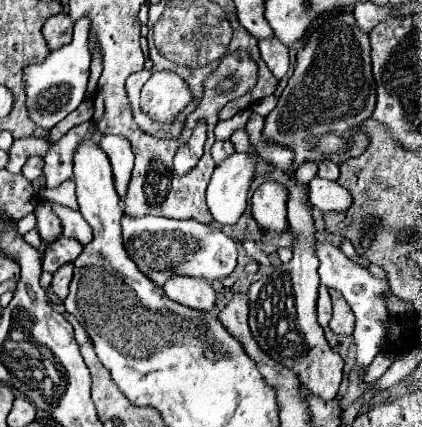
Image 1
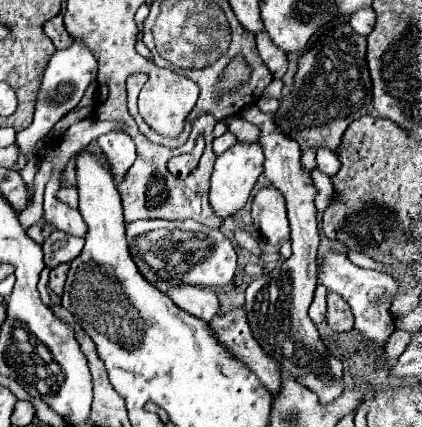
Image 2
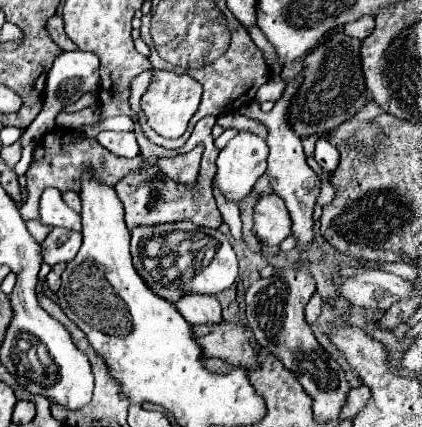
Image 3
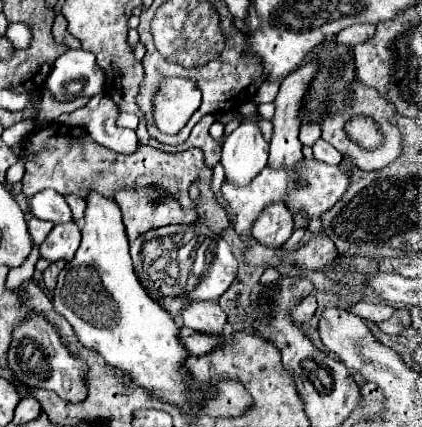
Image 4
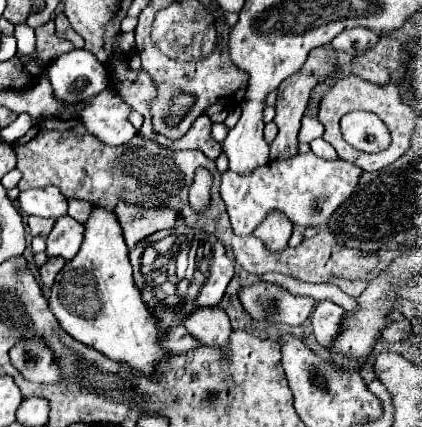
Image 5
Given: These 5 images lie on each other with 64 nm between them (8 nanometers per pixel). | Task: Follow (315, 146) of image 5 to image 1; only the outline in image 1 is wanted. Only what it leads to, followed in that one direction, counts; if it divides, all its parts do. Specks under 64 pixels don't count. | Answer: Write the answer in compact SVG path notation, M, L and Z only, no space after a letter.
M324 158L318 162L318 176L328 178L328 180L336 180L338 178L338 164L334 164L330 158Z

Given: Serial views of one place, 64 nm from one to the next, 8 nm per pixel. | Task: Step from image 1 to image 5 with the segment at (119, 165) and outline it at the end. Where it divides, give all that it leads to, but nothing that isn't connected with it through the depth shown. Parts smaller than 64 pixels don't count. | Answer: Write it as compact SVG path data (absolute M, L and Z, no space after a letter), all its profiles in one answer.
M104 90L94 96L94 100L78 114L78 118L102 142L120 146L136 134L136 128L128 120L130 112L132 108L128 108L120 96L114 96L112 90Z

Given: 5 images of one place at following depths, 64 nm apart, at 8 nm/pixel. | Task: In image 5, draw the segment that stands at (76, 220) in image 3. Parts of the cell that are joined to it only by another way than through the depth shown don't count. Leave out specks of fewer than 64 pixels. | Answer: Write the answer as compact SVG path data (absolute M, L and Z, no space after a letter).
M32 188L18 196L22 214L34 214L42 218L60 218L66 214L68 200L58 188Z

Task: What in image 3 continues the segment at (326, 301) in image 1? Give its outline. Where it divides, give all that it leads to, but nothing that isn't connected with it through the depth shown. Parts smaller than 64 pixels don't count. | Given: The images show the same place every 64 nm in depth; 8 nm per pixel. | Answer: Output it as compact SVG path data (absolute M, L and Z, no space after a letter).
M314 294L314 296L308 300L306 308L304 308L304 318L308 320L308 324L312 324L312 322L316 322L318 314L320 314L320 296Z

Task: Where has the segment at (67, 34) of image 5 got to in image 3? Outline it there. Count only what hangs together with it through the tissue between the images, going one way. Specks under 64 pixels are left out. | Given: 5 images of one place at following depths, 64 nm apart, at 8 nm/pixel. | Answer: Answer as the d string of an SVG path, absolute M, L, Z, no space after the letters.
M52 16L50 20L48 20L48 24L46 24L48 28L48 34L52 36L52 40L62 48L62 50L76 50L76 44L66 36L66 32L64 32L64 20L62 20L62 16Z

